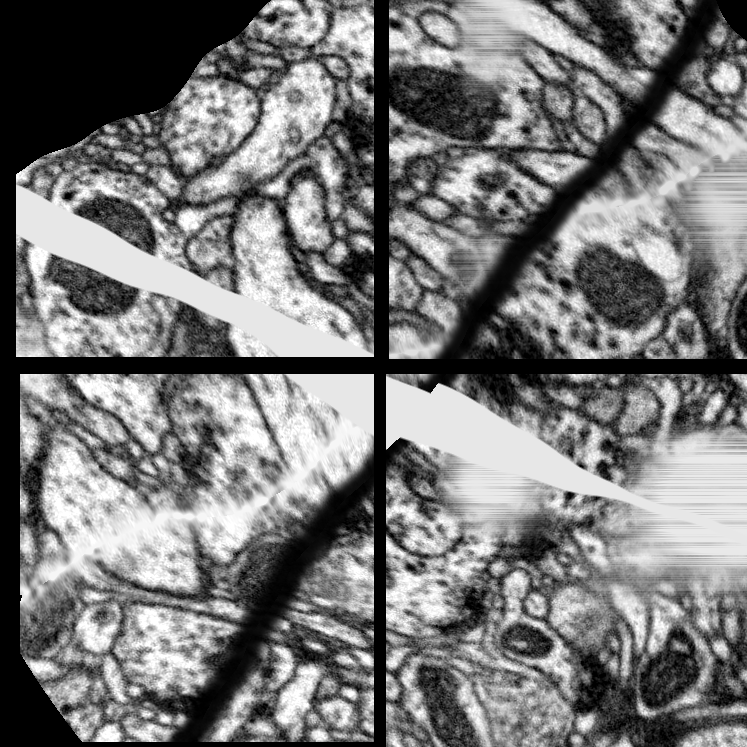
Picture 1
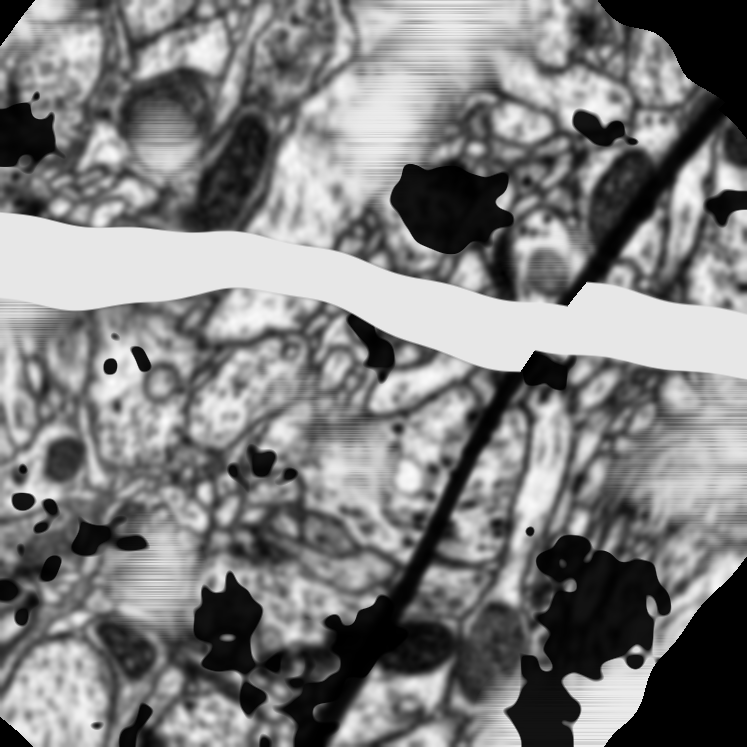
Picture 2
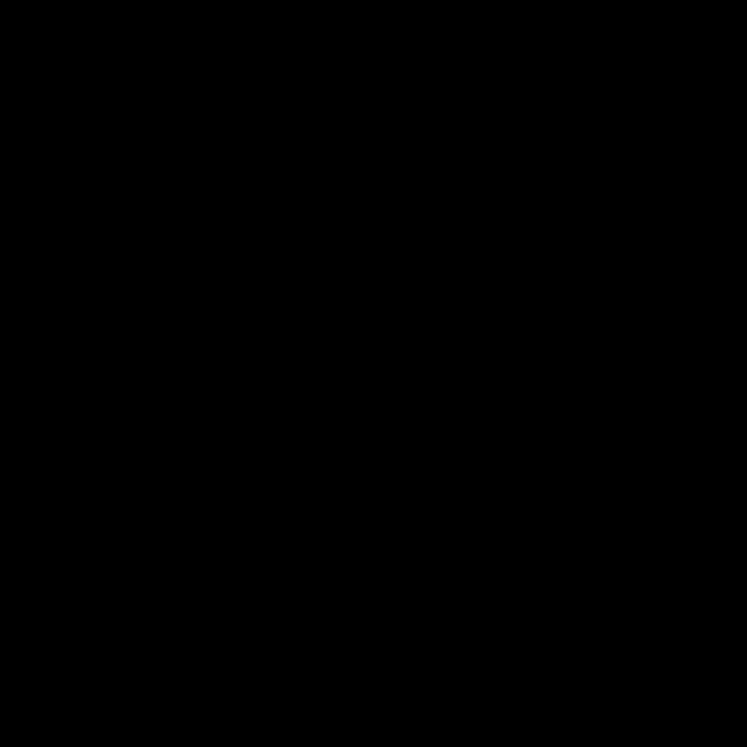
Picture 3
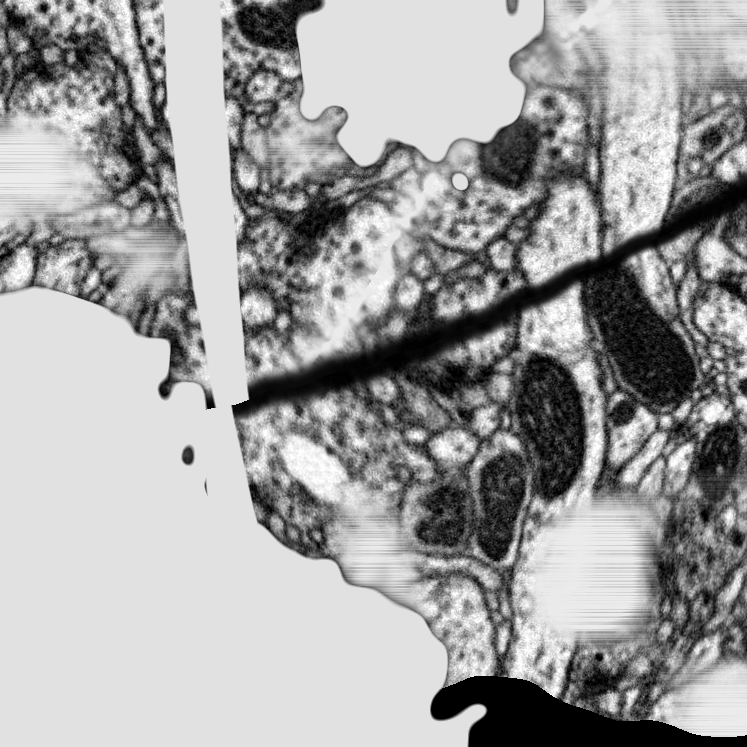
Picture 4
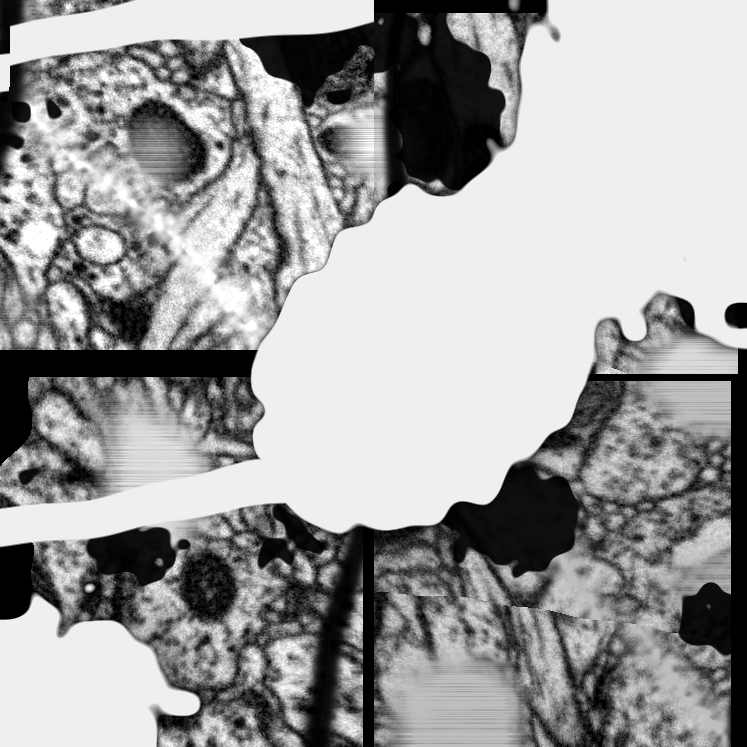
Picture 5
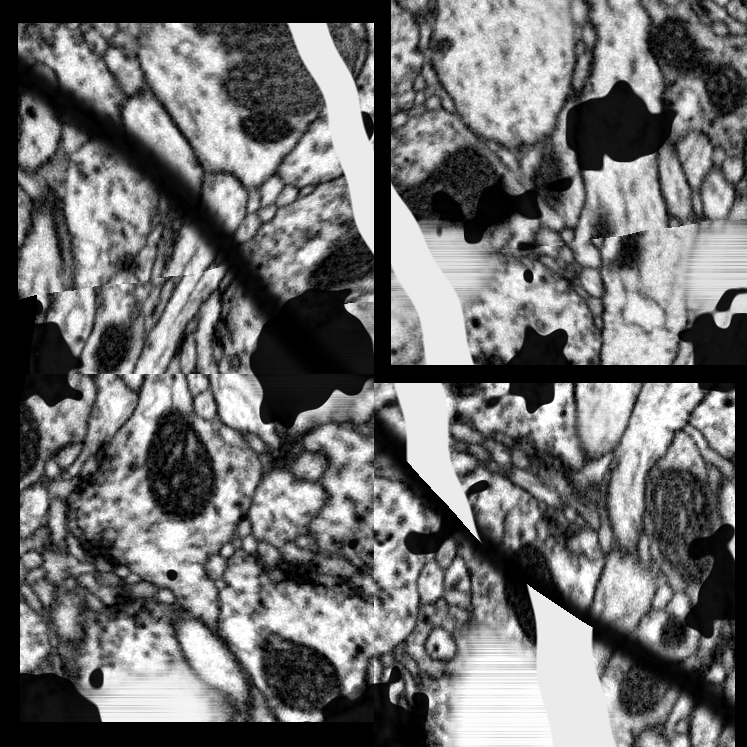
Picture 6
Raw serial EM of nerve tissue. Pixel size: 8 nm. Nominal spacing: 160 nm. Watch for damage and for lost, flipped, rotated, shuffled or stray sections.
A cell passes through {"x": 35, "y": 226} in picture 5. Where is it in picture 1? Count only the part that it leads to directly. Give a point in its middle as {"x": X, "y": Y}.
{"x": 489, "y": 186}

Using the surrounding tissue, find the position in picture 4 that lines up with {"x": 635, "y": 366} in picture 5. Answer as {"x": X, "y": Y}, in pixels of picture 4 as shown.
{"x": 682, "y": 243}

